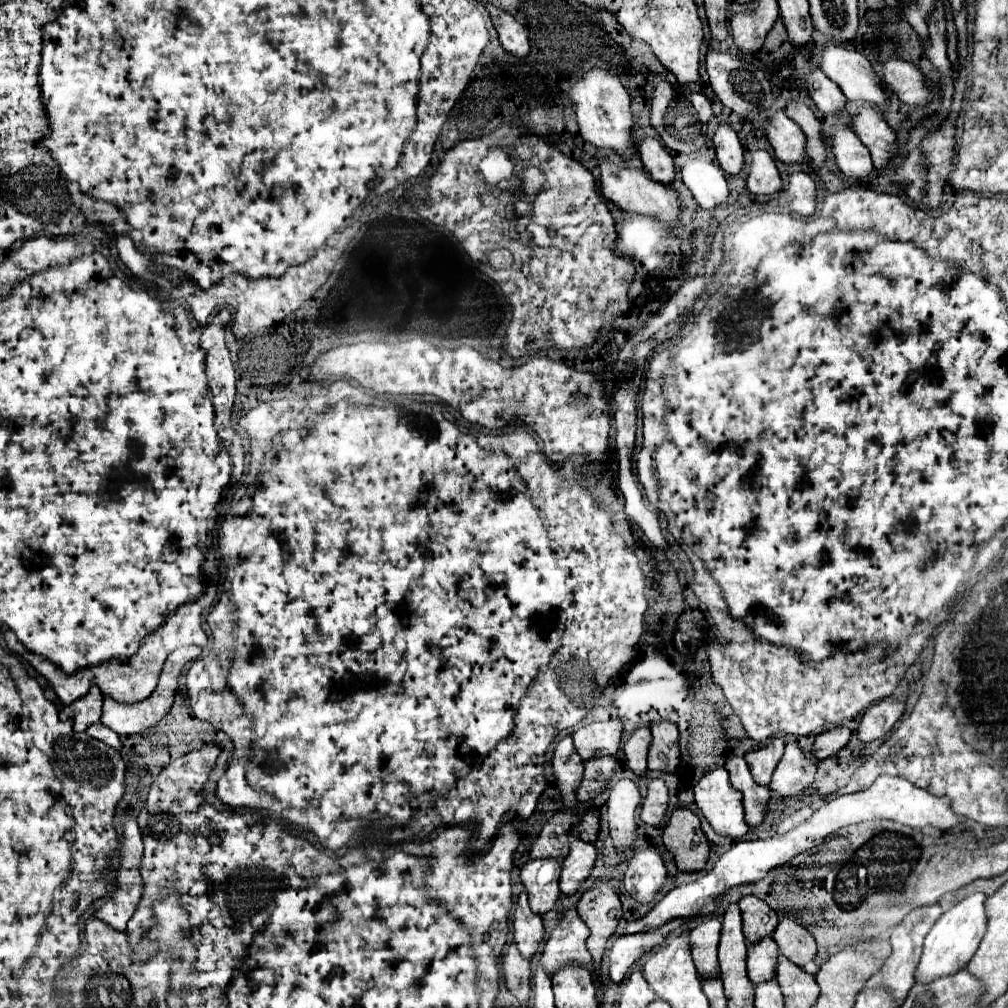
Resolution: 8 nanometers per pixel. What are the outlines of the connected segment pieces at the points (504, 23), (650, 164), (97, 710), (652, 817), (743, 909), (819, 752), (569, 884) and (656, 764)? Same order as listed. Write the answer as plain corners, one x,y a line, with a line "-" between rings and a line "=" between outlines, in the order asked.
486,3
486,9
488,9
488,13
492,17
492,23
494,23
494,27
500,35
502,47
516,57
526,57
528,51
530,51
526,29
510,13
494,7
492,3
=
644,137
636,143
638,155
644,163
644,169
650,173
654,181
672,183
674,181
674,161
672,155
664,149
664,145
656,137
=
92,687
88,691
88,695
84,695
82,699
74,701
68,711
72,713
72,721
74,721
74,729
76,731
86,731
88,725
100,721
100,713
102,713
102,693
98,687
=
652,779
648,785
648,795
642,801
640,817
646,825
660,825
668,809
668,789
662,779
=
744,895
738,901
738,905
744,921
744,935
750,943
756,943
762,937
772,935
772,931
778,925
778,915
772,907
766,905
766,901
754,895
=
832,727
816,737
812,753
814,753
814,757
818,757
822,761
822,759
838,753
842,747
846,747
850,737
852,737
852,731
848,727
=
572,839
570,851
562,861
562,875
560,875
560,891
564,895
572,895
578,891
580,883
590,875
596,861
596,849
586,843
=
670,721
654,723
652,729
652,745
648,751
648,769
654,771
676,771
680,765
680,749
678,749
678,727

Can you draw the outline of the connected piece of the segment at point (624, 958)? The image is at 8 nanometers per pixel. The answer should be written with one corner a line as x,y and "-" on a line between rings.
670,921
660,929
646,931
646,933
634,933
634,935
622,935
612,941
612,947
608,951
610,957
610,967
608,967
608,977
614,983
620,983
630,969
632,963
636,963
646,951
650,951
654,945
660,945
662,939
674,931
680,925
678,921

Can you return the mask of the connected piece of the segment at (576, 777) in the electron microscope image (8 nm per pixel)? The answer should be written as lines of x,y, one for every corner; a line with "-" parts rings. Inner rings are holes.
566,735
554,749
550,769
556,779
556,787
560,789
562,801
566,807
576,803
576,789
582,781
582,759
574,749
572,737

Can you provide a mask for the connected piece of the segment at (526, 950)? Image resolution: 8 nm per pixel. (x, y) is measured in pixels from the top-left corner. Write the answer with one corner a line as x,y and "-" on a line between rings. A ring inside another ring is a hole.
520,893
518,901
516,901
512,923
514,923
514,941
518,945
518,951
526,959
530,959
536,953
538,943
542,941
544,925
542,925
542,917
532,913
532,909
526,901
526,893

